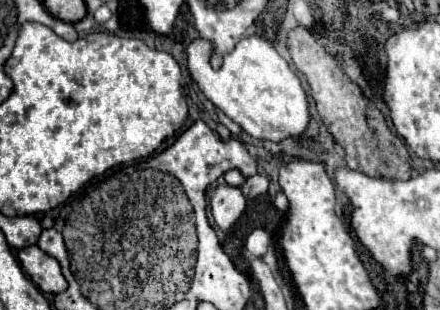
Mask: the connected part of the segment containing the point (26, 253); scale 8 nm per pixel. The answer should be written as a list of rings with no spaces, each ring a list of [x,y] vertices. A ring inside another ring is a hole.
[[[38,246],[20,248],[18,260],[20,260],[24,272],[34,280],[34,284],[42,292],[56,294],[56,292],[64,292],[68,288],[62,272],[60,272],[60,264],[46,252],[42,252]]]

